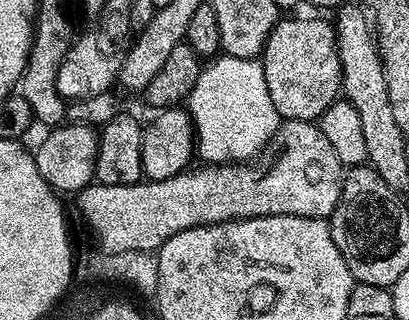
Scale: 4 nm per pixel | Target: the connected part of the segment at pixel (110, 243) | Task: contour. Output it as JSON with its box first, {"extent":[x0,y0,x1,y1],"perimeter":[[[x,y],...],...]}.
{"extent":[76,120,343,255],"perimeter":[[[284,120],[271,140],[271,151],[277,156],[266,167],[257,163],[261,161],[242,161],[201,165],[198,171],[186,169],[175,177],[151,179],[131,185],[107,185],[94,181],[76,192],[77,211],[93,230],[98,245],[102,247],[101,251],[106,255],[123,253],[124,250],[153,253],[171,237],[175,237],[175,233],[183,233],[183,229],[226,223],[232,219],[294,215],[328,220],[341,200],[343,165],[339,157],[335,157],[335,149],[331,149],[327,137],[323,137],[320,126],[316,122]]]}

